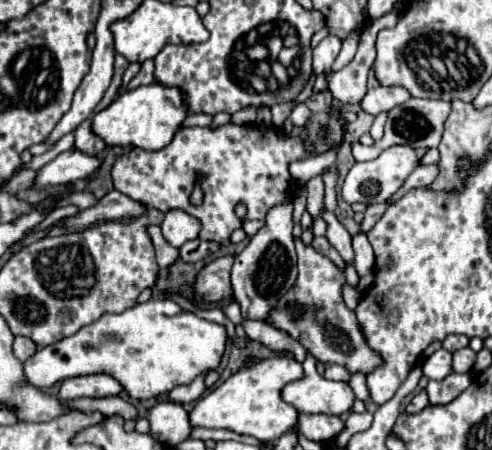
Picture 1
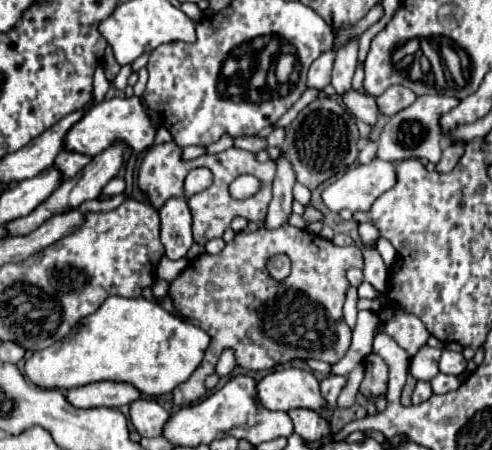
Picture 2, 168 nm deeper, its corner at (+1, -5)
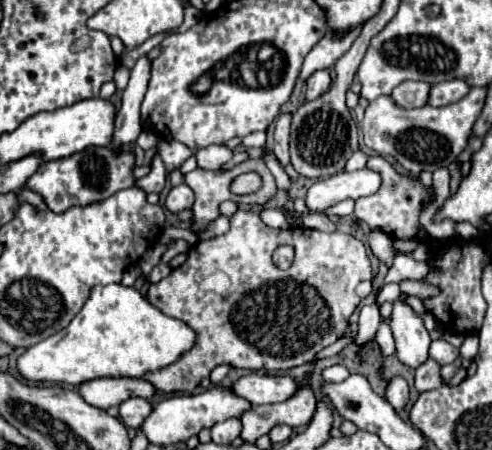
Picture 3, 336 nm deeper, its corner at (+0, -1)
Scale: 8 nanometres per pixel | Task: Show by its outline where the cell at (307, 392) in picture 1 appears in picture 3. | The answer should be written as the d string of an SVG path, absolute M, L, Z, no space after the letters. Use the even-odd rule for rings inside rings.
M247 374L233 384L233 390L249 400L251 404L277 404L289 400L301 384L293 376L269 376L269 374Z

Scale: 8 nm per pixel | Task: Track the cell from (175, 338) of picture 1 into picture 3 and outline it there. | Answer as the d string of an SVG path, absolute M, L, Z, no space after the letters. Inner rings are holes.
M109 284L105 288L93 288L89 300L67 328L27 348L17 368L23 378L31 382L53 382L79 386L85 380L101 376L133 376L143 378L147 372L155 372L177 362L195 346L197 334L181 320L165 316L155 308L139 290L123 284Z

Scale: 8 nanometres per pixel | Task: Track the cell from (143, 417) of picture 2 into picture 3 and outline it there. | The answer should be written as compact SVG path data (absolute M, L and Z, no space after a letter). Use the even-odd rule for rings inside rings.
M129 398L119 406L119 418L125 422L125 426L139 428L145 418L151 414L153 406L145 398Z

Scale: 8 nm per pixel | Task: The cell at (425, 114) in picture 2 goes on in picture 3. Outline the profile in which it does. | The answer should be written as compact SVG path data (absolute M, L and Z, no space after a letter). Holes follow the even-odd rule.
M451 80L451 82L441 82L435 84L429 92L429 106L447 106L457 100L461 100L469 92L469 86L463 80Z

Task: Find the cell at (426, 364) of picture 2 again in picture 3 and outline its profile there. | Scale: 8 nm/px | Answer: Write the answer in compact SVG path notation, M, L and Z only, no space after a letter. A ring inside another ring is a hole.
M403 294L393 304L391 330L397 344L397 358L403 364L419 368L423 362L429 360L429 346L431 346L429 332L425 330L423 320L403 302Z

